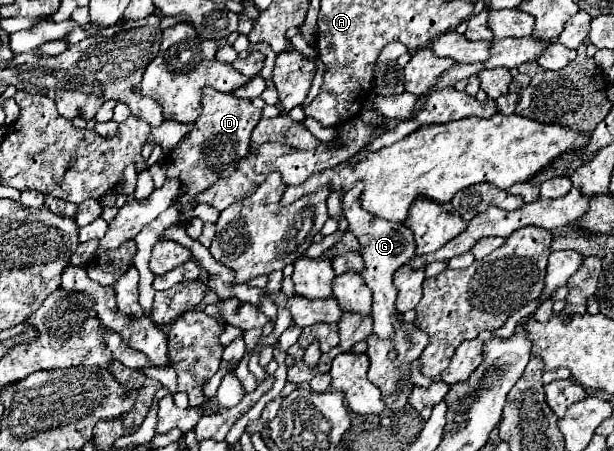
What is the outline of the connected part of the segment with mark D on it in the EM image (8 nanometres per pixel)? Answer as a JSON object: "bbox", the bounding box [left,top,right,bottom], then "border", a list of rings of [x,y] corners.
{"bbox":[167,86,261,226],"border":[[[211,86],[203,88],[201,108],[201,116],[197,118],[189,134],[185,134],[185,138],[167,154],[167,178],[179,178],[179,182],[183,182],[183,194],[179,194],[179,198],[175,200],[175,208],[179,208],[181,212],[181,218],[177,222],[179,226],[189,224],[187,216],[197,206],[197,194],[215,184],[215,180],[231,176],[231,172],[237,170],[239,160],[251,152],[251,132],[261,120],[261,110],[255,108],[251,100],[219,92]]]}

